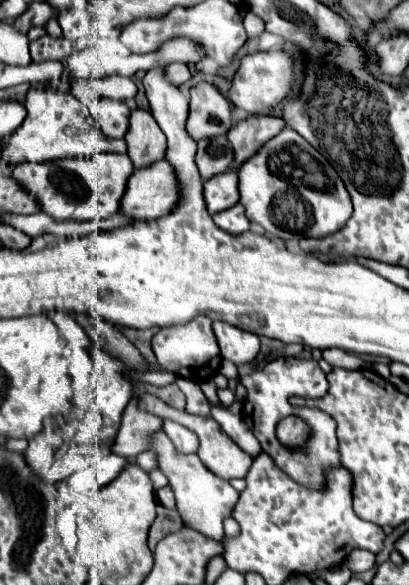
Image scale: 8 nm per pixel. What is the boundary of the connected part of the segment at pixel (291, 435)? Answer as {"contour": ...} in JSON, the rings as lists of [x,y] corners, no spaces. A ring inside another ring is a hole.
{"contour":[[[288,416],[280,420],[276,428],[276,436],[286,448],[304,448],[310,438],[310,428],[302,418]]]}

